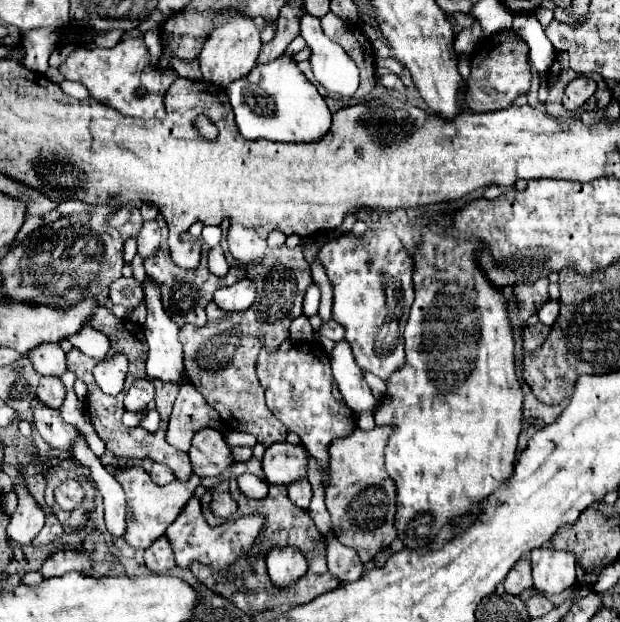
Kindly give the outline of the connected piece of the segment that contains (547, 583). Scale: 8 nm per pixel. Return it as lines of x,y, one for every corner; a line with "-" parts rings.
536,548
532,550
534,588
544,596
560,594
576,584
576,560
570,552

